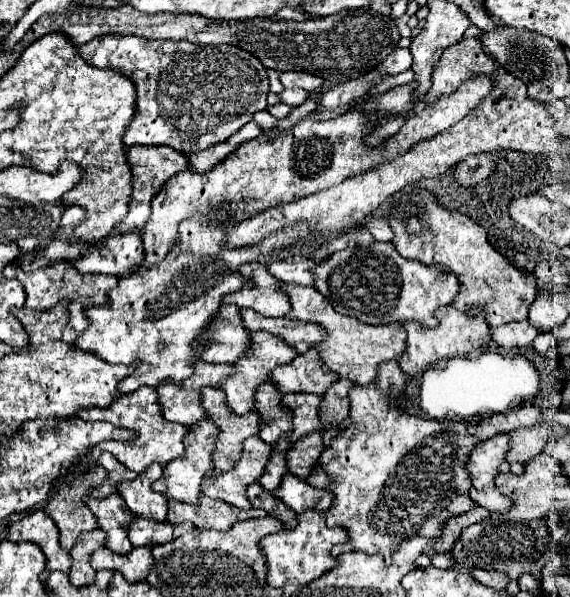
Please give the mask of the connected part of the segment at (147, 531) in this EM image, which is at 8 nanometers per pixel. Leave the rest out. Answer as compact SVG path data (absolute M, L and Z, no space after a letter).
M134 518L126 526L132 546L164 544L164 542L170 542L172 538L178 538L190 530L194 530L194 524L190 524L190 522L170 524L170 522L154 522L150 518Z

